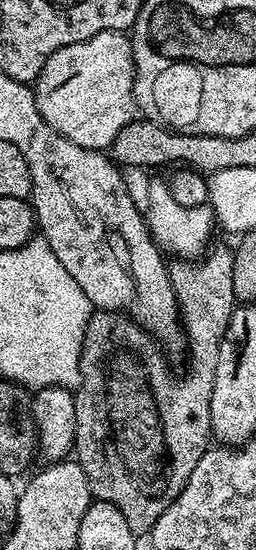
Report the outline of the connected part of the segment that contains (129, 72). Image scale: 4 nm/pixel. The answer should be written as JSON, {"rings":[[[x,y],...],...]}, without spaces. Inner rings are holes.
{"rings":[[[103,31],[86,41],[59,47],[44,63],[39,77],[34,80],[38,113],[62,137],[74,141],[91,151],[103,152],[111,148],[114,137],[118,137],[126,124],[132,122],[138,108],[134,97],[134,61],[132,40],[123,31]]]}

